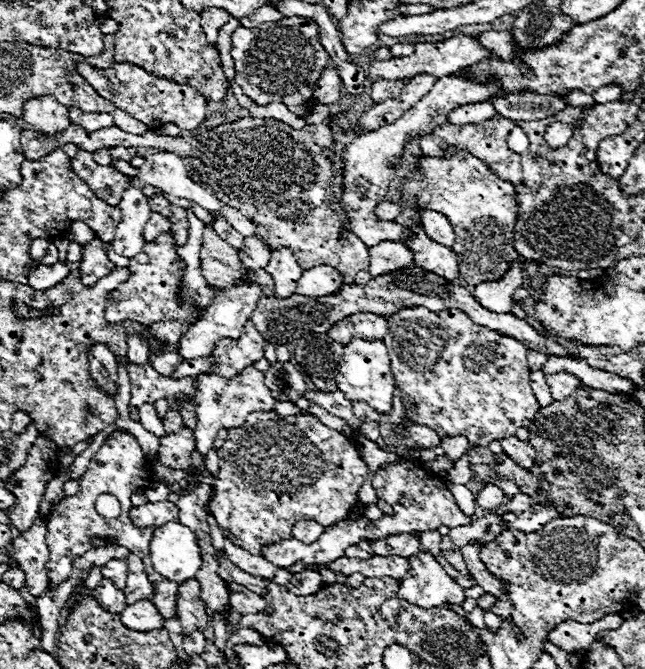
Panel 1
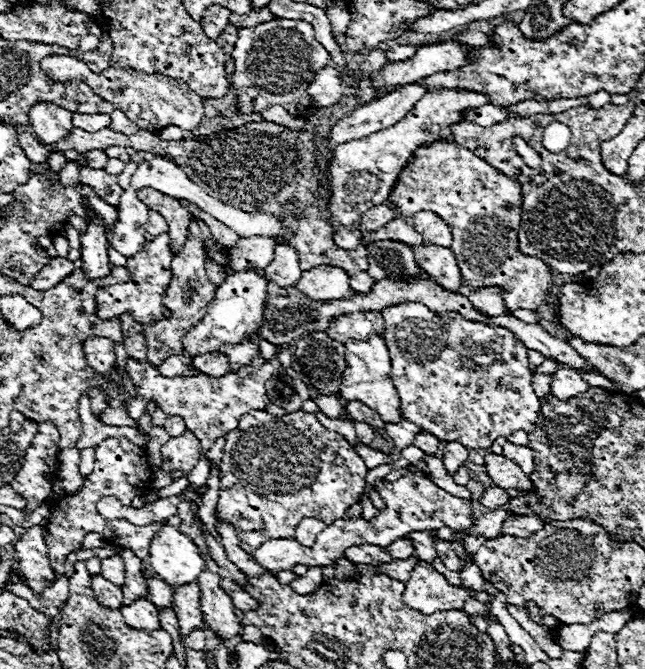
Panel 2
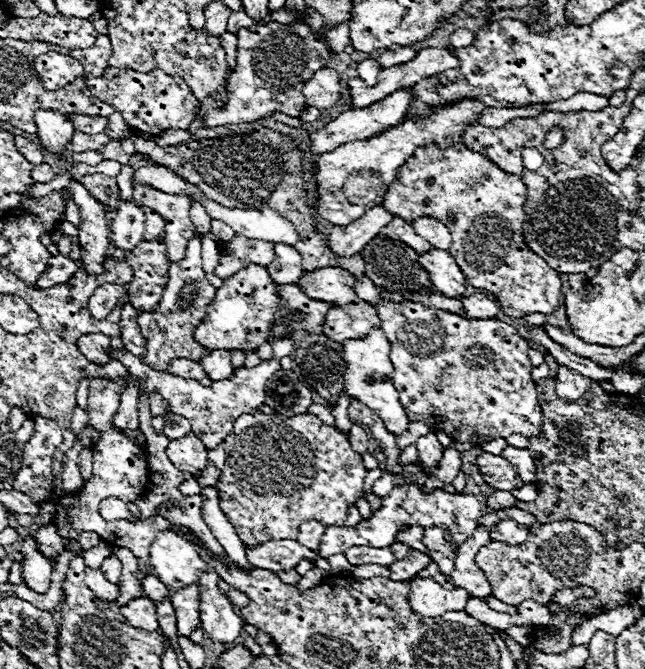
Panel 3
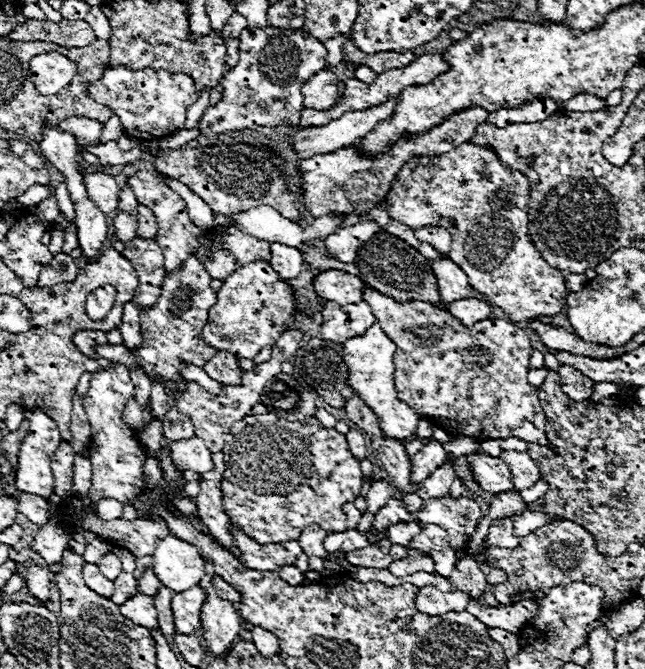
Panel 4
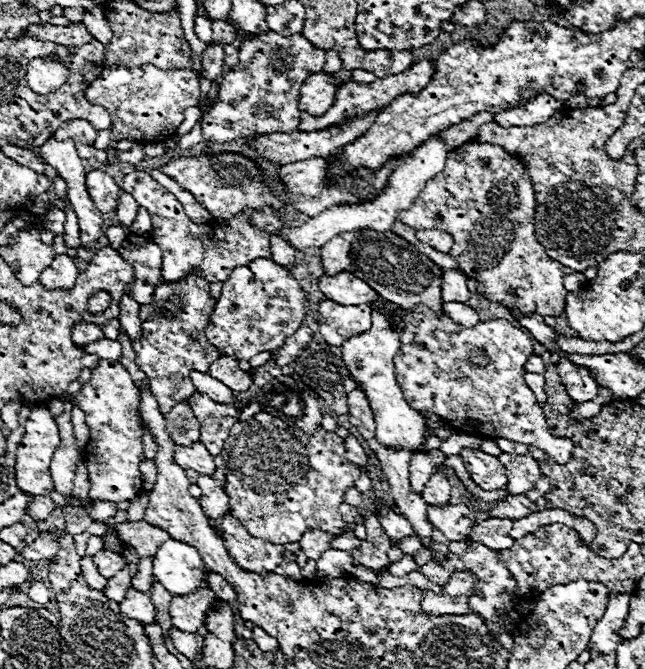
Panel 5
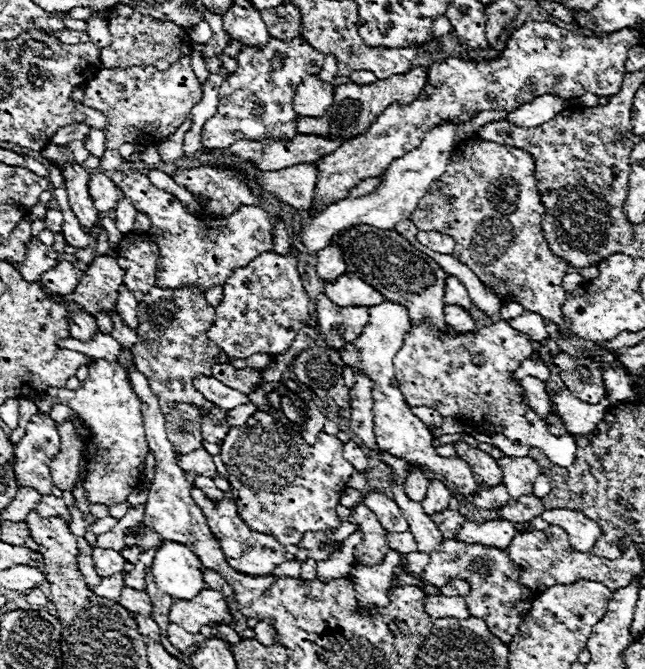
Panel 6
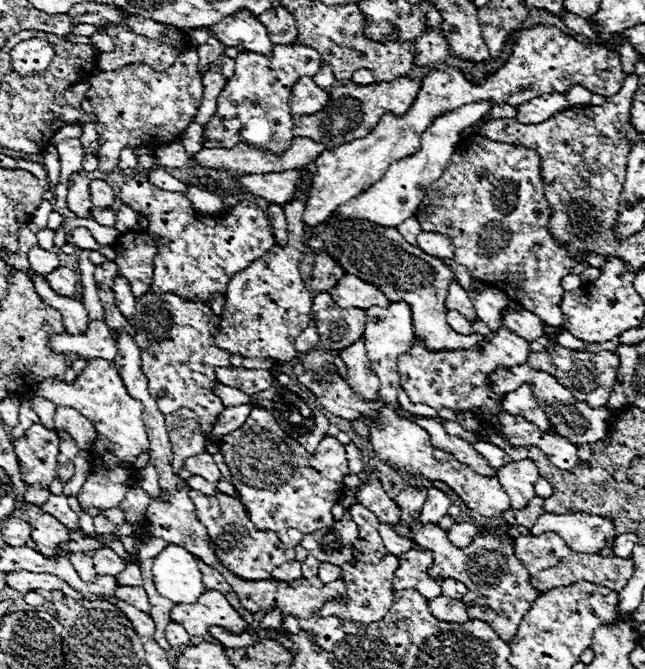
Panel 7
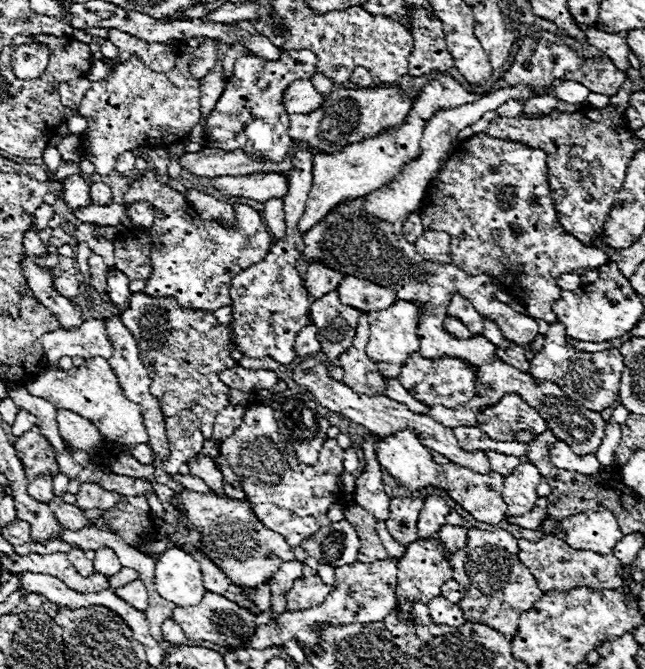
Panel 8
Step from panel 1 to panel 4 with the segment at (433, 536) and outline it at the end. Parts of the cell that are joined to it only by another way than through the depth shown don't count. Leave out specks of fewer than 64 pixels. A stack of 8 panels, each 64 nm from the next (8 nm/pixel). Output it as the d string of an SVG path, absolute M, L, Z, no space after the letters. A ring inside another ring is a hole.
M396 524L394 528L390 528L388 536L390 536L392 544L408 546L420 532L422 532L422 528L418 524Z

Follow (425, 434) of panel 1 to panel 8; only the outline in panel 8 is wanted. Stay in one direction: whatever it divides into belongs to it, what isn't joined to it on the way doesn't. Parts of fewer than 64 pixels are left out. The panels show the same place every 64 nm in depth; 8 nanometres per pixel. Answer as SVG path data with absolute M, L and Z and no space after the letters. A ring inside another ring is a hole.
M392 498L390 502L390 512L392 518L386 520L388 532L404 544L412 544L418 540L418 530L416 530L416 522L418 522L418 514L422 508L424 500L422 498Z

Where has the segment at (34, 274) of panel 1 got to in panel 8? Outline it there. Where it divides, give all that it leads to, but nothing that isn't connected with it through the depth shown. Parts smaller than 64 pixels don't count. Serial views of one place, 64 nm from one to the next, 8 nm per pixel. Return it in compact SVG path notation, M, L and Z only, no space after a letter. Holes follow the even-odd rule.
M58 272L54 278L54 288L58 294L66 296L66 298L76 298L80 294L80 286L78 286L78 280L74 274L70 272Z

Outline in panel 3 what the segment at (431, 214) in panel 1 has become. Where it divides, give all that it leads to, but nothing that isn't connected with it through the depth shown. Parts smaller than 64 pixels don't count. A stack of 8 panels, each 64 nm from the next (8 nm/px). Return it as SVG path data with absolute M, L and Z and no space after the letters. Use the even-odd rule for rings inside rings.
M420 216L412 222L412 226L418 232L418 236L428 240L434 248L446 248L446 250L450 248L452 244L450 230L440 220L434 220L430 216Z

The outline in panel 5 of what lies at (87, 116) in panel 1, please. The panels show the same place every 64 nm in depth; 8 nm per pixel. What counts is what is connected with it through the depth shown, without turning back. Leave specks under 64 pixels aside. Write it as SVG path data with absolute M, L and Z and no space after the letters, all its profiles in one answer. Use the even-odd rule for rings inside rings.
M72 118L66 124L62 124L54 133L57 140L65 140L67 137L72 138L75 142L92 145L97 137L96 128L88 122L88 120L80 120L80 118Z

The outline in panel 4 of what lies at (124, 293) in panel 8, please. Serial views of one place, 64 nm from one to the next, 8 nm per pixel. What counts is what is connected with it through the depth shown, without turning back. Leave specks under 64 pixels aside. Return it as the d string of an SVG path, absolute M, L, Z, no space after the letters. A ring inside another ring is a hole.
M134 302L124 304L124 314L122 314L122 324L120 324L120 334L124 340L124 346L130 350L140 348L142 344L142 332L140 332L140 308Z

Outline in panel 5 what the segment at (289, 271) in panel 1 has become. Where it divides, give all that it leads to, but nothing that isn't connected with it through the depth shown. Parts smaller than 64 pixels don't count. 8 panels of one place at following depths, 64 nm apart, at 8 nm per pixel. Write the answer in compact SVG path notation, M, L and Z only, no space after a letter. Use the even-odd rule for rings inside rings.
M272 236L270 242L272 242L272 260L282 268L292 270L296 266L296 250L286 240L276 236Z

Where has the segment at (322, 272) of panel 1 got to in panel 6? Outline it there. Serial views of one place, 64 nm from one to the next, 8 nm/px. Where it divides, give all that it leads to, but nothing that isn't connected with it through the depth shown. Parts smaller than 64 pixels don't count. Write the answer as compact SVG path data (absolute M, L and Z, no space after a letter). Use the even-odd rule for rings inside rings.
M352 272L338 276L334 282L324 282L324 294L338 306L350 306L350 304L374 306L386 300L380 292L376 292L370 284L366 284Z

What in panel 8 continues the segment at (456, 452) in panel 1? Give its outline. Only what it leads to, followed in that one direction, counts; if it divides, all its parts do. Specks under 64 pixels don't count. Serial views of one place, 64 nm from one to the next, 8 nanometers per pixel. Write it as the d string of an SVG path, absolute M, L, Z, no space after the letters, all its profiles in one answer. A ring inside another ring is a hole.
M430 494L424 502L420 518L418 518L418 536L428 538L432 532L440 530L446 524L448 512L450 512L450 508L448 508L446 500L438 494Z

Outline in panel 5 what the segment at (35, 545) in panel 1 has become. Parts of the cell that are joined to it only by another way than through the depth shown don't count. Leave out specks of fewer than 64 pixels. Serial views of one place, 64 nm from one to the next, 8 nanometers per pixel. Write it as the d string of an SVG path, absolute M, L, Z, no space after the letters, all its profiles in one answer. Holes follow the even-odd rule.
M32 578L30 588L28 588L28 596L34 602L40 602L40 604L44 605L50 600L50 590L48 590L48 586L40 578Z

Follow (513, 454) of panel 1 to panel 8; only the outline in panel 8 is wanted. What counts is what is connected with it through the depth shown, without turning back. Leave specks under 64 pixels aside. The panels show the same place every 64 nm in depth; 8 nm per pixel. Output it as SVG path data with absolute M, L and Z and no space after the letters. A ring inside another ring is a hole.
M522 462L512 474L504 476L502 496L508 504L508 516L520 516L534 508L538 500L536 486L540 478L542 476L532 462Z

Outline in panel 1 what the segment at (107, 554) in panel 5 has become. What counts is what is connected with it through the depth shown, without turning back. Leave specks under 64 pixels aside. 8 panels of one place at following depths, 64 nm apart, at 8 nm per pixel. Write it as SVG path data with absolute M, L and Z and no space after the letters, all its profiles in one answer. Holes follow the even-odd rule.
M110 560L104 568L102 568L102 576L112 580L116 584L116 588L126 588L126 574L128 574L128 566L124 560Z

